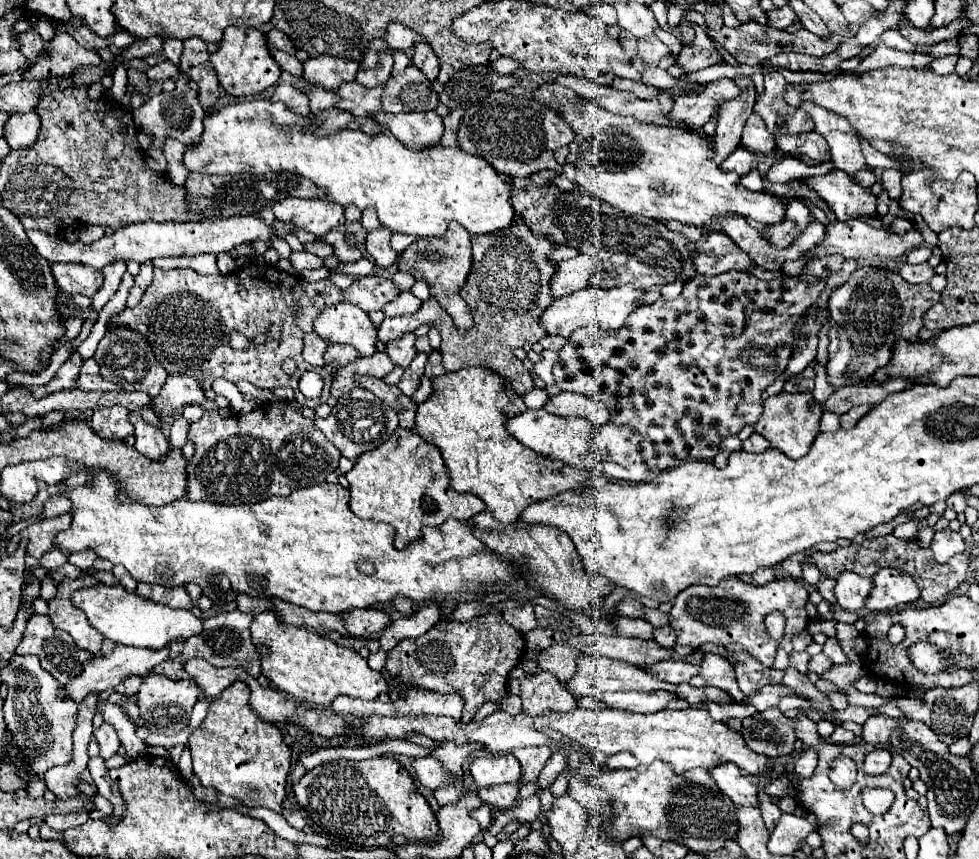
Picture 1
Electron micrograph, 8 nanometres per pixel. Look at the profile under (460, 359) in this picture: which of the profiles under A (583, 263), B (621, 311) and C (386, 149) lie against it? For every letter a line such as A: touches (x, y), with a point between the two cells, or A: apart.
A: touches (551, 282)
B: touches (542, 316)
C: touches (496, 231)

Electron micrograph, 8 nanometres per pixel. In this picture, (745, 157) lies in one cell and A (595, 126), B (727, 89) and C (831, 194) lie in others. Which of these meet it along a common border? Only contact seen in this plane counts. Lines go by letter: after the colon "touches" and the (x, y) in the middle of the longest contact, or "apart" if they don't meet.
A: touches (729, 171)
B: apart
C: apart

